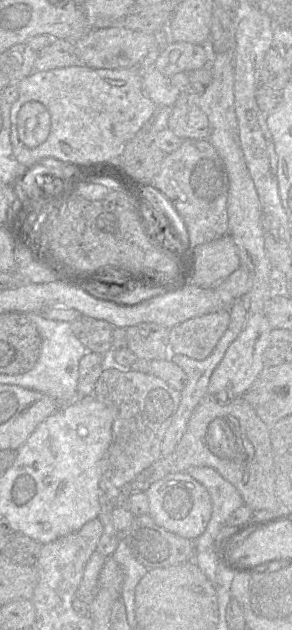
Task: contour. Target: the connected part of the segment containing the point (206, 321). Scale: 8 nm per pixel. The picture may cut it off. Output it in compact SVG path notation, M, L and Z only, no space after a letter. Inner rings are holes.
M229 309L188 319L170 329L170 354L185 355L194 360L206 359L216 347L218 341L225 333L230 322Z

